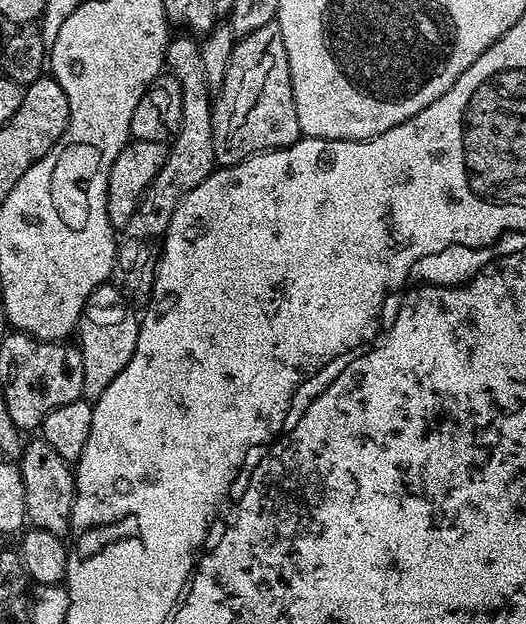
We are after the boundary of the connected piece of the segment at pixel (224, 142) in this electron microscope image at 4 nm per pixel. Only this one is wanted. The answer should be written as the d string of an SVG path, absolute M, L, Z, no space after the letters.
M278 20L265 23L265 27L257 27L257 31L236 40L225 79L213 101L211 126L215 132L215 159L220 166L235 165L255 153L284 149L300 140L289 59Z

